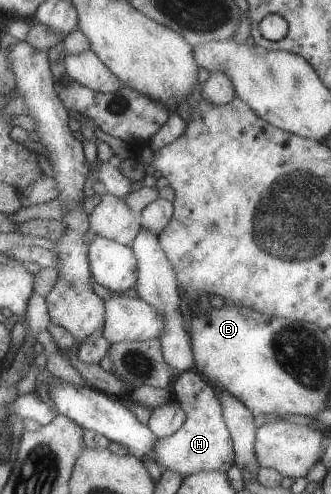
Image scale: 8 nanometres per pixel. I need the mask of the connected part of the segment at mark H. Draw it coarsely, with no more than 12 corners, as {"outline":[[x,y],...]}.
{"outline":[[195,369],[172,381],[182,427],[155,459],[182,477],[226,472],[233,445],[212,385]]}

